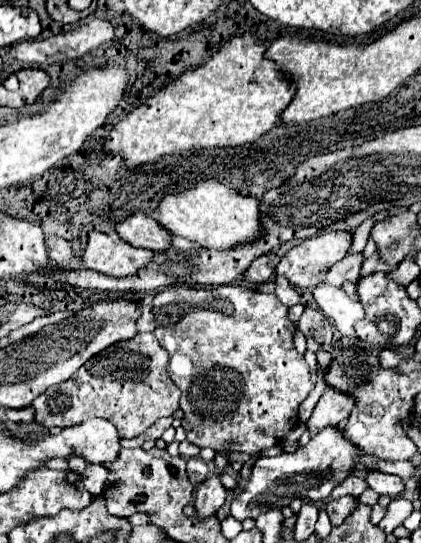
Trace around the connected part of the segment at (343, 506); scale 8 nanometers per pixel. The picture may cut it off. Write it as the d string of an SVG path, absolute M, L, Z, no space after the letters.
M340 497L340 499L330 499L328 505L326 505L326 513L332 521L334 527L342 525L344 519L358 507L358 499L356 497Z

